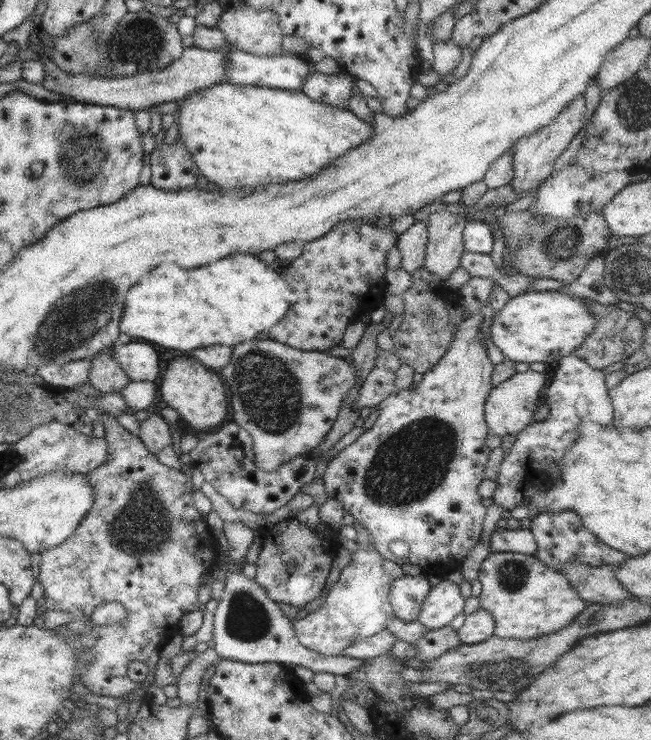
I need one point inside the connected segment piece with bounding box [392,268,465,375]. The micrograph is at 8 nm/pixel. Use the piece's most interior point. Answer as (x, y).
(429, 322)

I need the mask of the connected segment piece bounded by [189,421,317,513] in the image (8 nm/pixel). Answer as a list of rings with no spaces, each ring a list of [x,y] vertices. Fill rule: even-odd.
[[[227,421],[221,425],[221,429],[218,432],[207,435],[189,452],[192,459],[191,466],[198,468],[204,475],[204,481],[216,488],[230,504],[237,509],[249,510],[255,513],[269,513],[284,506],[288,501],[292,500],[296,493],[300,492],[302,487],[309,486],[314,481],[317,462],[314,458],[310,458],[309,455],[296,455],[291,458],[292,460],[280,464],[276,470],[266,472],[266,470],[260,470],[256,466],[253,449],[253,440],[250,433],[238,423]]]

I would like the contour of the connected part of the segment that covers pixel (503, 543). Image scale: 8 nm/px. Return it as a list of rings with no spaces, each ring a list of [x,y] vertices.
[[[498,529],[491,536],[491,552],[506,551],[528,556],[537,554],[537,540],[530,529]]]

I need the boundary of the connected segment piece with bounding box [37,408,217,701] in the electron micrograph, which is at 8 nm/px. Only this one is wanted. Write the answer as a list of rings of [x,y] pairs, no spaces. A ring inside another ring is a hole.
[[[93,408],[90,411],[92,418],[102,420],[102,426],[105,430],[105,439],[108,443],[108,454],[106,462],[102,466],[98,466],[96,470],[92,470],[86,474],[86,480],[90,482],[90,486],[95,488],[95,501],[92,508],[88,511],[88,514],[82,519],[82,522],[78,525],[78,528],[71,534],[71,538],[62,542],[58,546],[43,550],[41,553],[40,561],[40,573],[38,576],[38,584],[44,587],[44,607],[46,610],[58,610],[72,615],[72,622],[68,622],[57,627],[58,636],[66,636],[71,642],[81,642],[83,648],[91,650],[93,657],[88,660],[84,657],[79,662],[79,676],[78,680],[80,684],[85,686],[87,692],[96,694],[96,696],[112,696],[112,698],[118,701],[122,699],[126,694],[130,694],[133,690],[138,688],[146,689],[148,686],[155,682],[156,666],[159,660],[159,654],[161,653],[162,646],[165,642],[168,642],[174,635],[180,632],[179,621],[182,617],[190,612],[198,611],[202,609],[201,603],[198,599],[198,592],[200,592],[200,586],[202,582],[202,576],[209,574],[212,564],[216,562],[212,550],[208,550],[208,546],[217,545],[217,537],[213,535],[206,522],[206,516],[202,515],[194,505],[194,499],[192,499],[193,484],[190,482],[190,477],[179,472],[177,469],[172,469],[164,464],[160,463],[155,454],[152,454],[141,441],[141,438],[134,436],[124,426],[120,425],[113,415],[108,415],[106,412],[102,412],[100,408]],[[107,602],[119,602],[126,609],[126,620],[120,622],[118,626],[93,626],[90,623],[90,618],[94,609],[101,604]],[[140,661],[143,662],[145,668],[150,669],[149,675],[141,682],[132,681],[126,672],[128,672],[128,666],[130,662]]]

